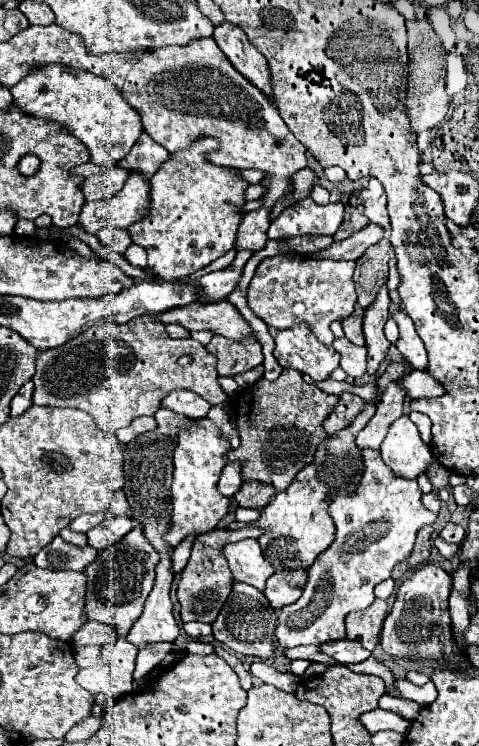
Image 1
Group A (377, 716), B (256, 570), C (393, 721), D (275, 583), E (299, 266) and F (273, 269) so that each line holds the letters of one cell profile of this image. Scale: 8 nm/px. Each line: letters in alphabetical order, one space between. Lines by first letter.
A C
B
D
E F

